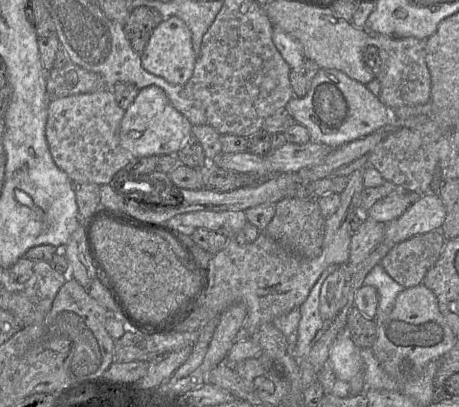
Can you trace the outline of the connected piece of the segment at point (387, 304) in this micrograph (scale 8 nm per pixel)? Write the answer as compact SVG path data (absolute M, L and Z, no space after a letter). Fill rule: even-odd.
M377 264L363 278L362 285L372 286L378 293L378 310L375 323L381 323L392 312L397 296L404 291L404 287L393 280L383 269L381 264Z

